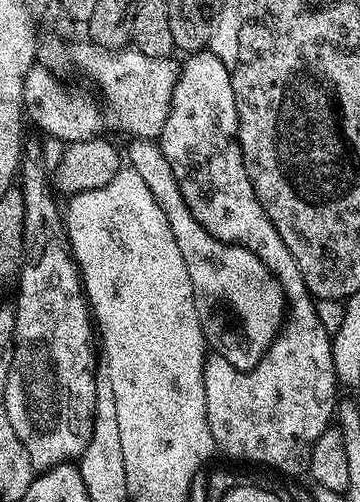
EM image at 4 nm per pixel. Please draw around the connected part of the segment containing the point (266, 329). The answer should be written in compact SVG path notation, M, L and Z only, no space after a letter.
M134 138L127 151L128 166L147 184L147 189L155 197L159 209L171 225L175 245L183 253L183 265L187 265L187 277L191 277L191 289L195 309L199 313L201 332L208 350L222 355L227 362L240 371L250 371L267 353L267 349L277 340L287 318L287 304L281 282L273 276L271 269L259 261L255 253L234 243L224 243L216 239L191 213L183 193L163 157L160 146L147 139Z

